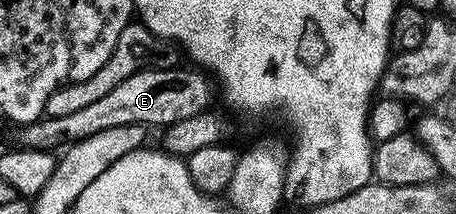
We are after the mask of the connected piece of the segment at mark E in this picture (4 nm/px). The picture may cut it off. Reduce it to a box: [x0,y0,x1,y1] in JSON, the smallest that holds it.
[19,68,212,150]

